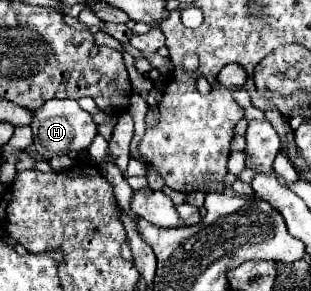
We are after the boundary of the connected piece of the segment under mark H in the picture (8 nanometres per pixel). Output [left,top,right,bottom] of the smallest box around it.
[31,99,97,155]

